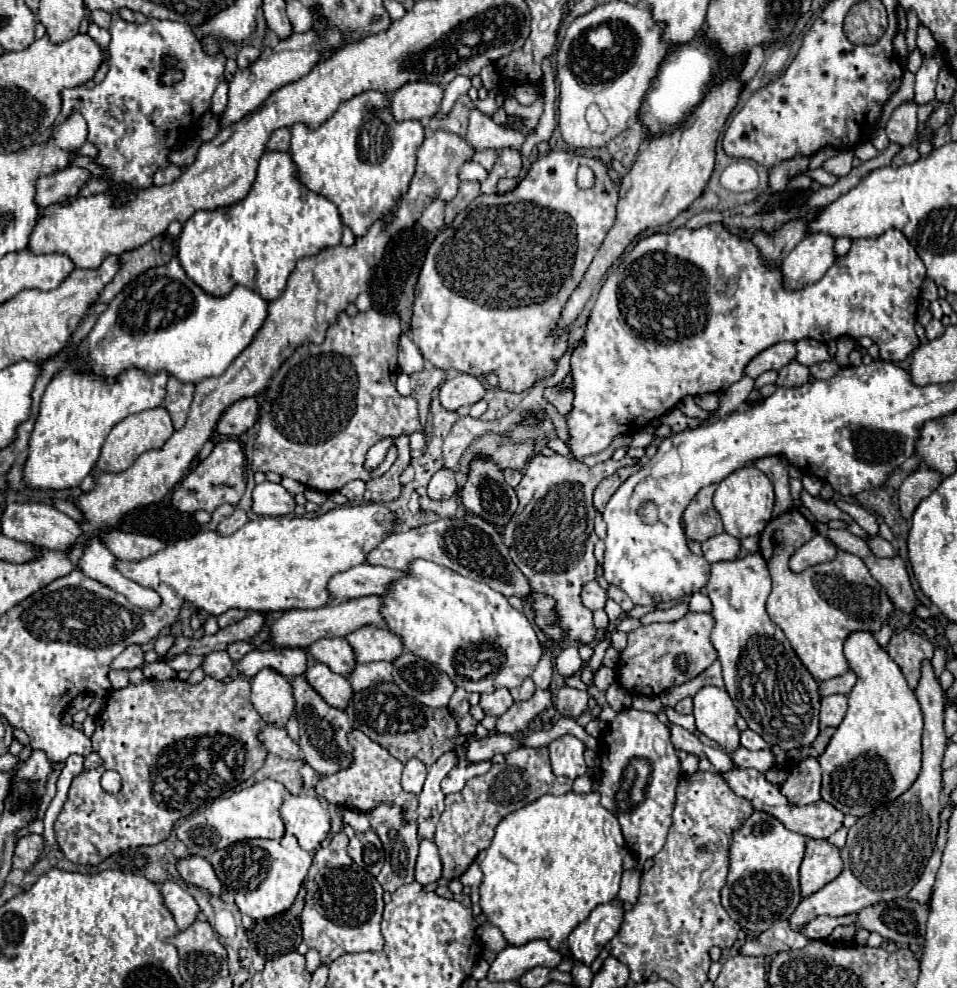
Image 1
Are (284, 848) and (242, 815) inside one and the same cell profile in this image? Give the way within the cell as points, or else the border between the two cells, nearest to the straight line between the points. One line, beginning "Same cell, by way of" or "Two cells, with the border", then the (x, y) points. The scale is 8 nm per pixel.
Two cells, with the border (209, 859), (216, 850), (226, 848), (226, 846), (234, 844), (234, 842), (254, 838), (280, 839), (285, 836), (285, 833)

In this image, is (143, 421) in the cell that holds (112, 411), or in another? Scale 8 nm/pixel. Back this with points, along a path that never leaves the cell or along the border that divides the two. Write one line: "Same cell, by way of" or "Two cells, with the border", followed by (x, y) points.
Two cells, with the border (94, 472), (102, 446), (116, 424), (119, 424), (124, 418), (132, 414), (159, 408), (163, 405)

